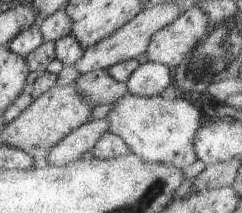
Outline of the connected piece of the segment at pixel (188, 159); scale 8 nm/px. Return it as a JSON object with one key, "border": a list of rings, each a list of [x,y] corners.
{"border":[[[126,94],[111,107],[106,119],[109,132],[121,137],[129,151],[146,162],[164,163],[182,169],[193,165],[198,159],[193,149],[193,140],[195,132],[206,118],[182,95],[167,99],[162,96]]]}

